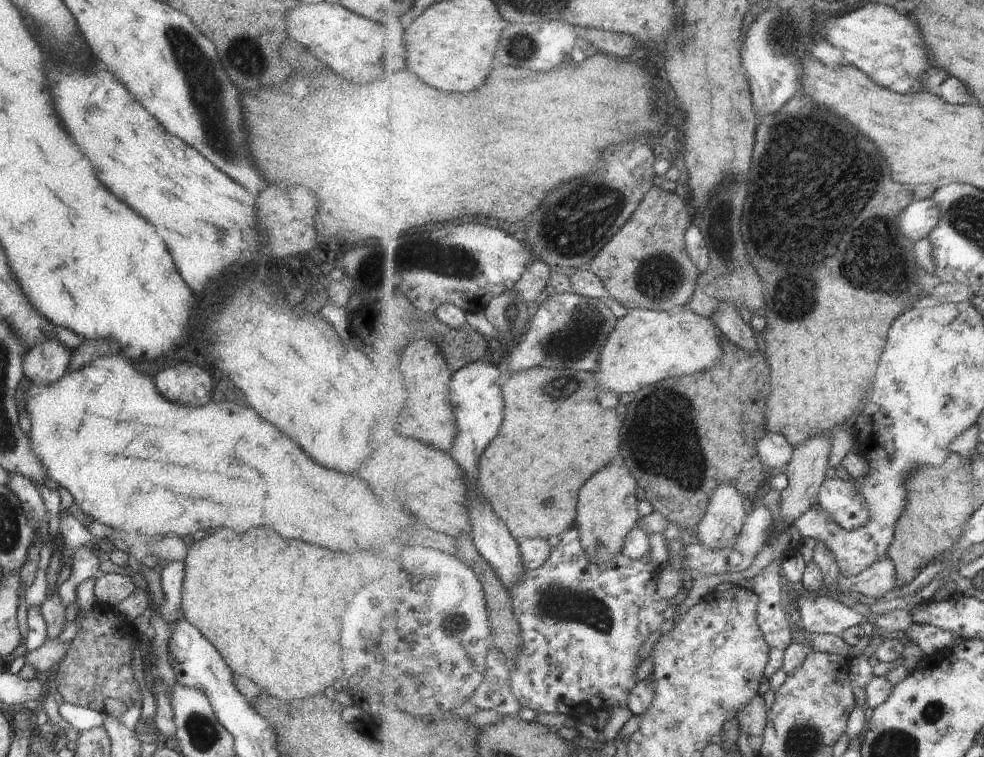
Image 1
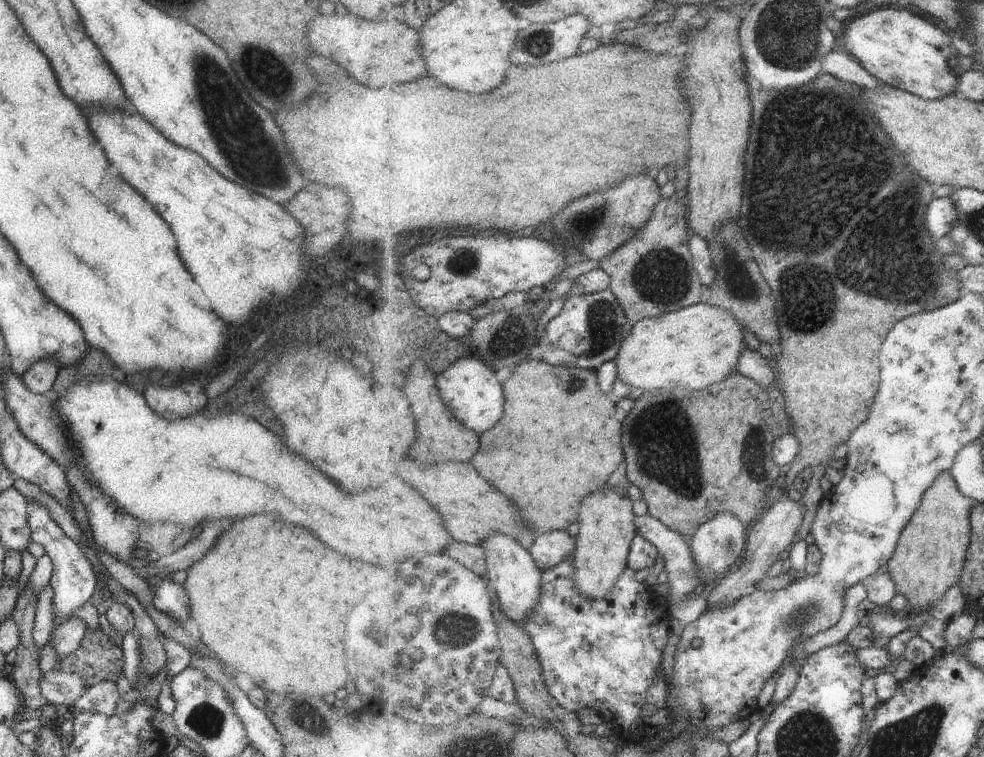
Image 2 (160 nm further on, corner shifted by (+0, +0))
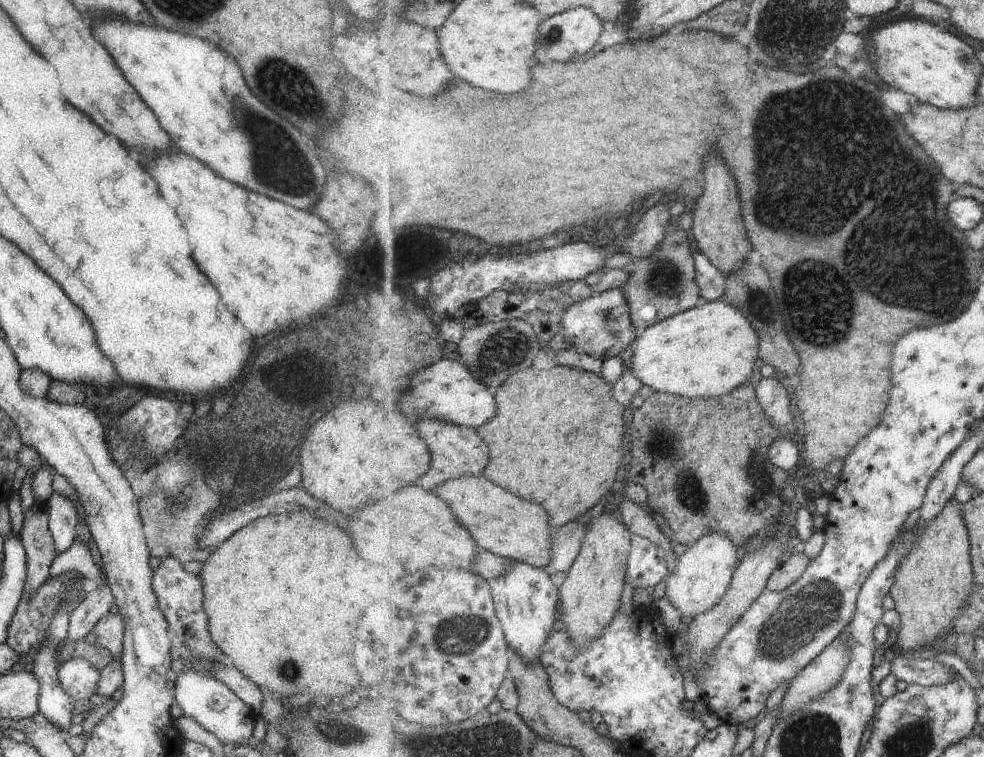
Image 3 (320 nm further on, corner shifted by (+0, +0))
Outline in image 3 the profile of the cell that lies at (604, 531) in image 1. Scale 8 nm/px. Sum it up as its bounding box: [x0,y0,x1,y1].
[559,505,635,647]

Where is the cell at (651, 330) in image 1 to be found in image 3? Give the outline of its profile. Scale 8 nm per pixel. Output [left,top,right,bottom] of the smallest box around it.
[631,299,760,399]

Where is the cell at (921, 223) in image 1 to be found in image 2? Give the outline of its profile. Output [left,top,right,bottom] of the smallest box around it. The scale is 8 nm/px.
[927,197,959,240]

